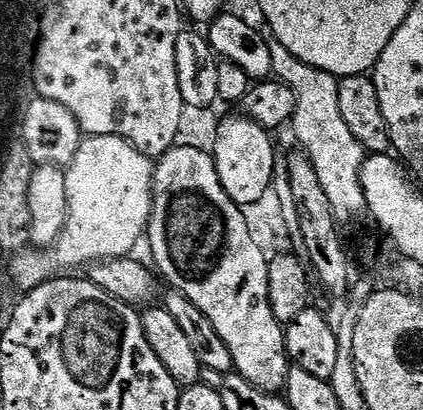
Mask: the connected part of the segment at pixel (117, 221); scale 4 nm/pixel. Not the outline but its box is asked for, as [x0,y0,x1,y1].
[55,134,155,266]

